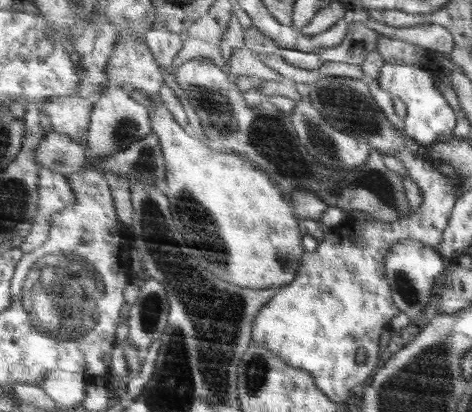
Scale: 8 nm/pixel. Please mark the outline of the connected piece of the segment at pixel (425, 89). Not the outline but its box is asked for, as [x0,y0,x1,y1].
[376,62,456,146]

